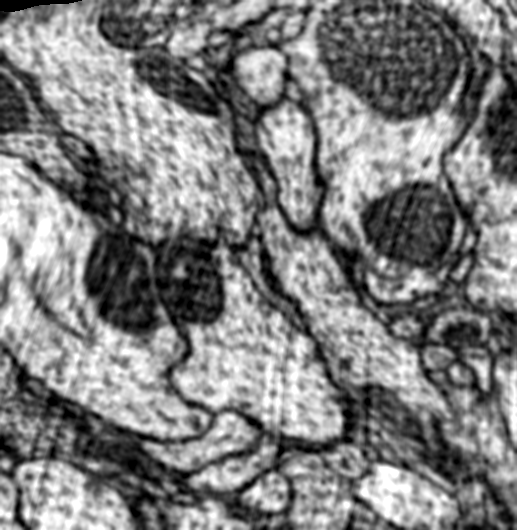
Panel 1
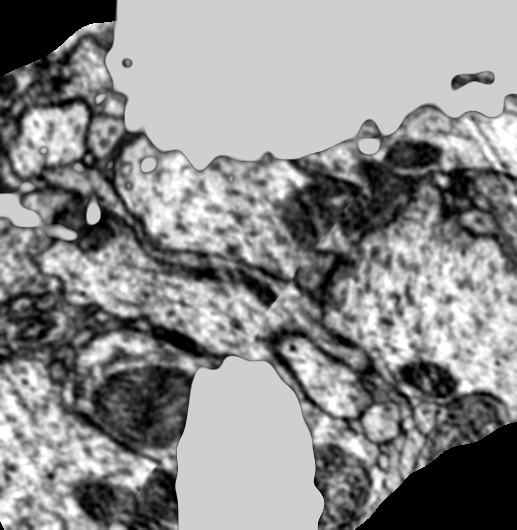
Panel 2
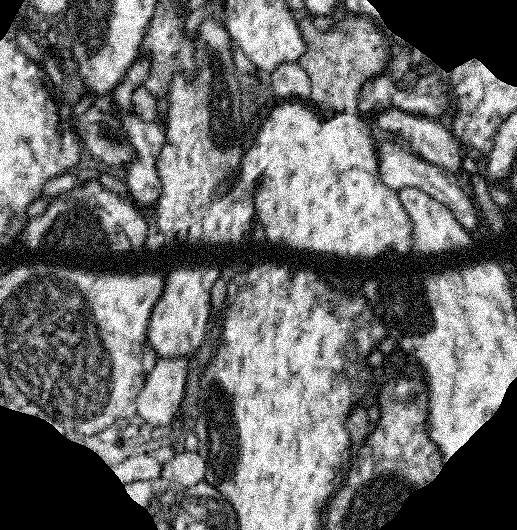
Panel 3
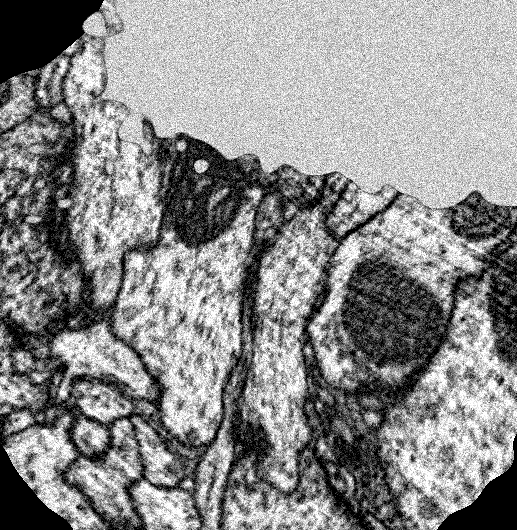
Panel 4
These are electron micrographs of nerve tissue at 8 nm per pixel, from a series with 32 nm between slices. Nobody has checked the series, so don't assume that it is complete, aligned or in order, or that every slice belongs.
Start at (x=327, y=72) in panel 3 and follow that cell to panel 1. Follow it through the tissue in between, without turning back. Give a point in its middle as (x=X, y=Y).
(x=322, y=503)

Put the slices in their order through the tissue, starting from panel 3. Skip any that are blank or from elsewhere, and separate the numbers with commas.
3, 1, 2, 4

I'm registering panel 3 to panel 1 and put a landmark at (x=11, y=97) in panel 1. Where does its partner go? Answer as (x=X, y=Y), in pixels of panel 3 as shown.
(x=355, y=509)

